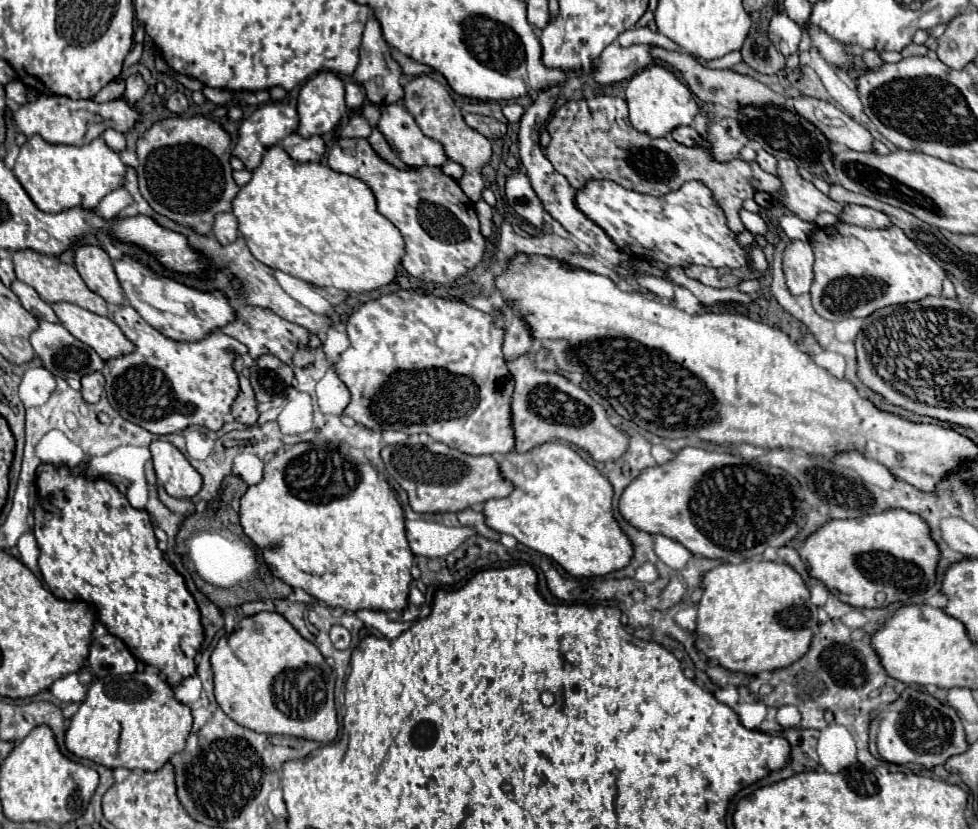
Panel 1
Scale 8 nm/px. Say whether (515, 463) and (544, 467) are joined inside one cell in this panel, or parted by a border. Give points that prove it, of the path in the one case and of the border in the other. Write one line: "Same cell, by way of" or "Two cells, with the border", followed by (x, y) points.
Same cell, by way of (530, 459)

